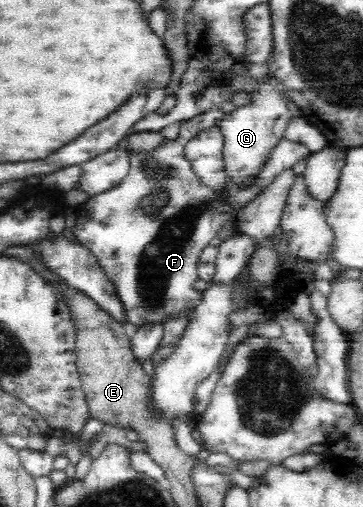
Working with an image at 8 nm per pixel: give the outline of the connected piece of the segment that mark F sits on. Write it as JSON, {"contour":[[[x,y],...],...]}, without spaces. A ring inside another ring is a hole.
{"contour":[[[214,108],[184,121],[176,138],[164,138],[164,142],[147,154],[128,150],[126,178],[118,186],[89,197],[85,203],[71,210],[75,213],[76,225],[68,237],[96,255],[100,268],[104,268],[104,273],[116,285],[127,322],[138,327],[150,323],[163,324],[172,313],[192,309],[188,314],[189,323],[202,298],[202,292],[196,291],[193,285],[200,279],[196,265],[202,249],[216,238],[225,223],[234,223],[235,213],[251,203],[278,173],[292,169],[296,162],[311,155],[305,145],[280,140],[268,154],[268,162],[256,176],[256,182],[239,188],[228,180],[226,194],[218,194],[197,178],[183,150],[185,144],[199,132],[212,126],[218,127],[224,115],[220,109]],[[148,158],[169,173],[163,177],[150,177],[142,167]],[[159,189],[166,191],[166,204],[154,214],[141,210],[139,202]]]}

